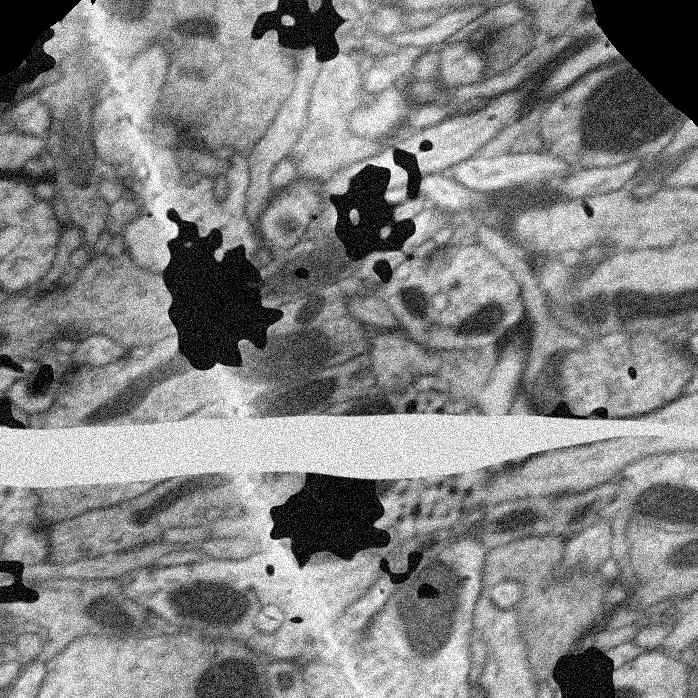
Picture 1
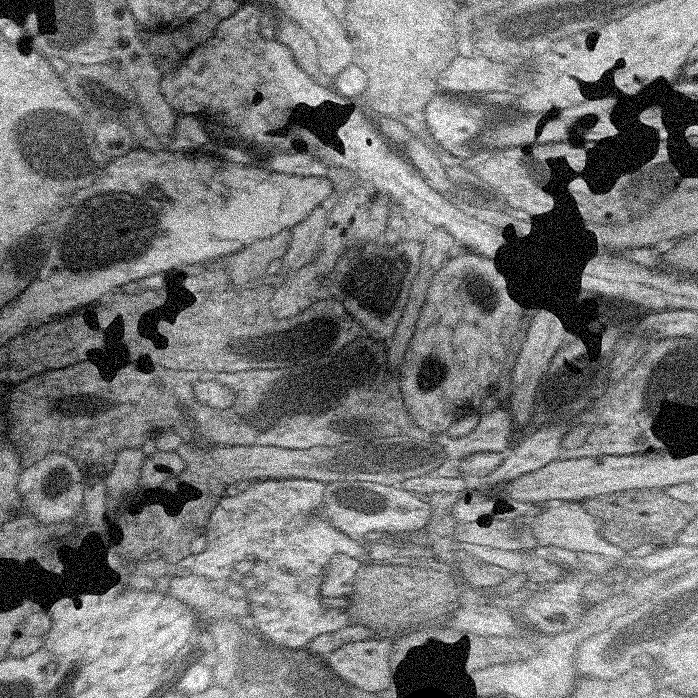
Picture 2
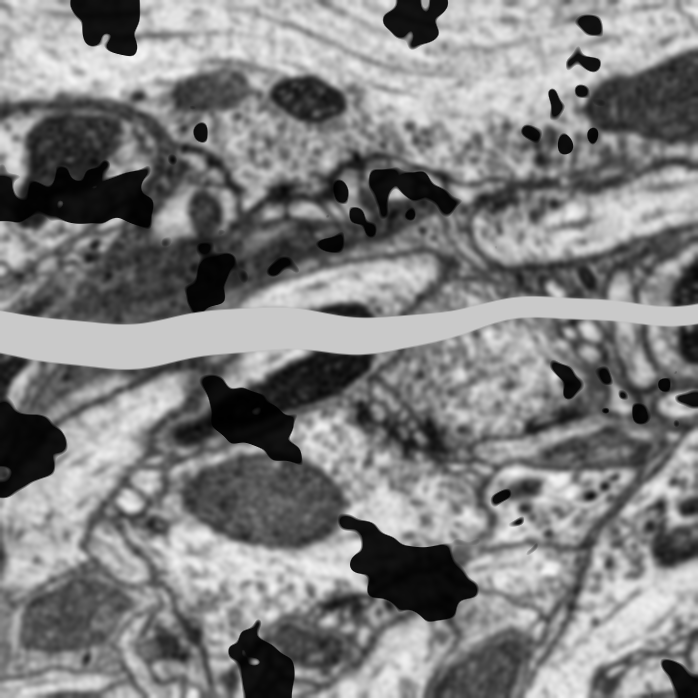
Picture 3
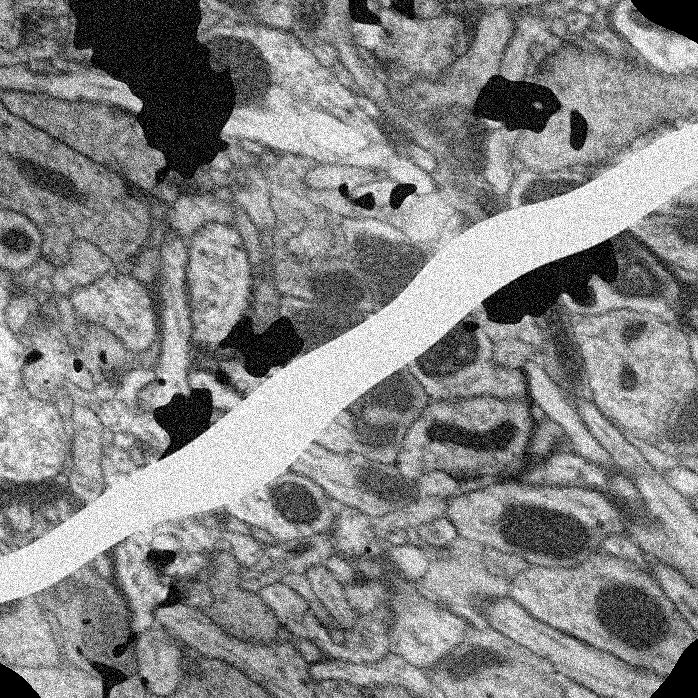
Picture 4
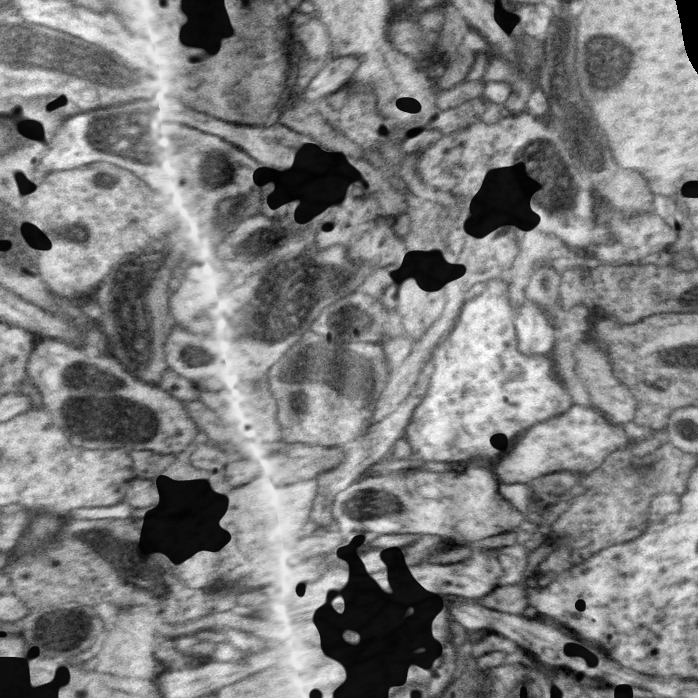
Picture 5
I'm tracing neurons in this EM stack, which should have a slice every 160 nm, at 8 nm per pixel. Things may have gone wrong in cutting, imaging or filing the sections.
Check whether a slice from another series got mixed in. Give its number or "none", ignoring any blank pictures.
3

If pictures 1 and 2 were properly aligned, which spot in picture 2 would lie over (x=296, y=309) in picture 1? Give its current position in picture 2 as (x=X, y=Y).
(x=315, y=435)

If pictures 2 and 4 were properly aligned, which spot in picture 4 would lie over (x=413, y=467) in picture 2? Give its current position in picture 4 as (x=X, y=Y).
(x=366, y=493)

